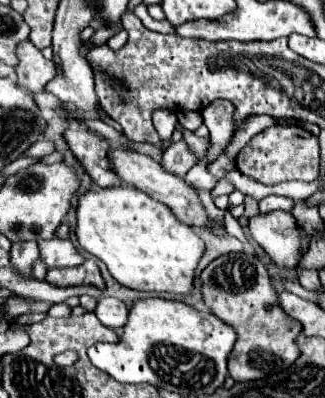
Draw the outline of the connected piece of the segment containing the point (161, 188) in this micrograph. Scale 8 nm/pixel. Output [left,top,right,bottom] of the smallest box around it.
[109,148,219,230]

